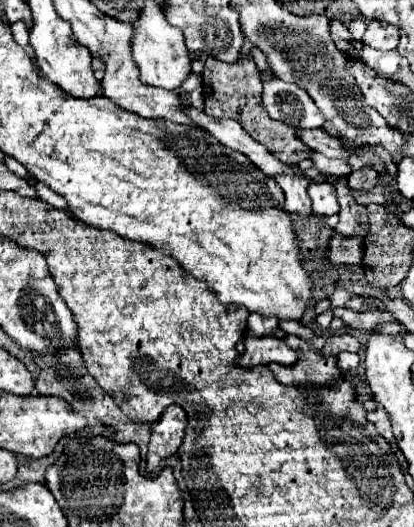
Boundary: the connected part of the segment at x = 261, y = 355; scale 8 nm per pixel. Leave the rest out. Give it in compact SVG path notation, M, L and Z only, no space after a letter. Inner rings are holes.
M245 337L245 353L237 359L241 367L253 367L253 365L267 365L271 361L281 365L295 363L297 353L285 345L283 339L277 337Z

